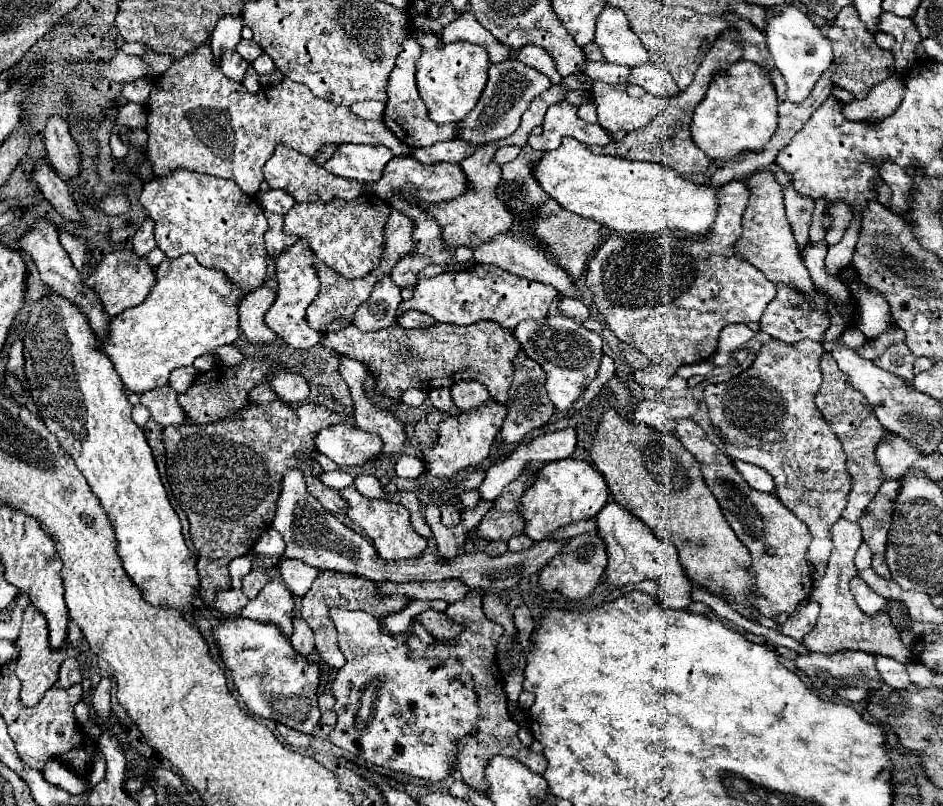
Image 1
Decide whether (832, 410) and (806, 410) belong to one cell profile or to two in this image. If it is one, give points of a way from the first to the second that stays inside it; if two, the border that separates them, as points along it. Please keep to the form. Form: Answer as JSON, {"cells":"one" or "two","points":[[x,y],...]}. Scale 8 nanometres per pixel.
{"cells":"two","points":[[821,371],[822,384],[815,396],[815,402],[817,408],[823,413],[825,420],[829,422],[833,432],[841,439],[843,449]]}

